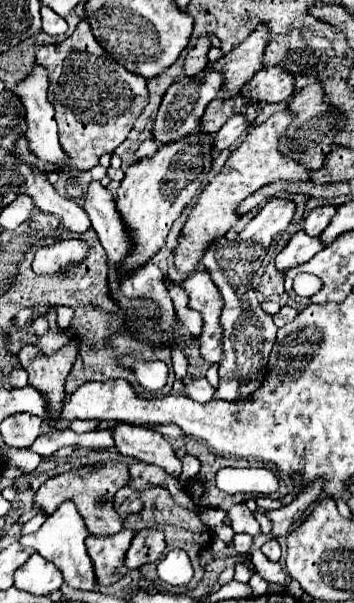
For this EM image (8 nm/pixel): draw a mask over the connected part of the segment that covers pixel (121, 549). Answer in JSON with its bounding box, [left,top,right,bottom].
[86,529,134,585]

